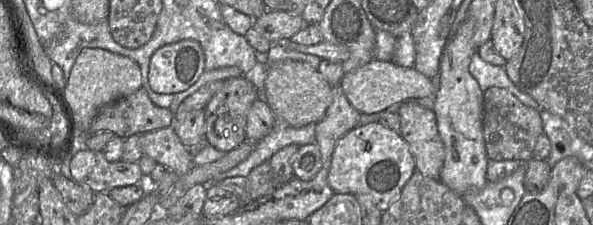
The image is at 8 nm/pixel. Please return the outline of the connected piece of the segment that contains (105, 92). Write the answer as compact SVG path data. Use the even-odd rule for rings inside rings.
M85 48L78 55L63 90L72 110L76 129L84 135L91 133L91 122L99 109L142 87L141 70L134 60L100 48Z

